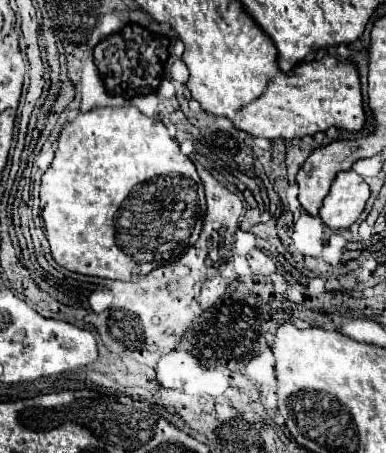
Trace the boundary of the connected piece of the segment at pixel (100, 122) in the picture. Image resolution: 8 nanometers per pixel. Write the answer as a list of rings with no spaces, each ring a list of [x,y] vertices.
[[[98,107],[88,113],[80,113],[70,125],[66,125],[58,137],[56,157],[54,157],[50,169],[42,175],[40,203],[42,203],[42,217],[46,223],[46,237],[50,241],[52,257],[56,259],[56,263],[74,273],[94,275],[94,277],[102,277],[102,279],[118,279],[118,281],[130,281],[130,277],[134,277],[134,275],[148,275],[152,269],[158,269],[162,265],[168,265],[168,263],[180,259],[186,253],[186,249],[196,243],[200,229],[202,229],[204,213],[206,213],[204,187],[200,183],[194,163],[186,155],[180,153],[178,143],[168,135],[162,121],[158,121],[156,117],[146,117],[136,107]]]

